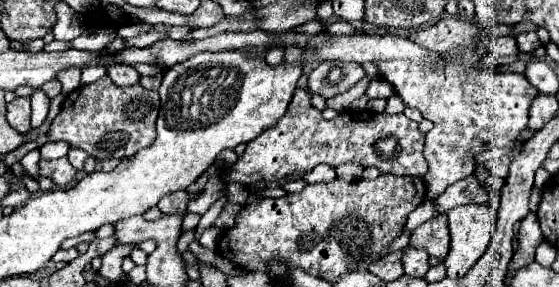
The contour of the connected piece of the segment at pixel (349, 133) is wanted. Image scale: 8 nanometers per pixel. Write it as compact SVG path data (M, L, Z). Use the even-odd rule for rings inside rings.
M296 88L294 98L284 114L284 118L274 126L274 130L264 130L260 138L254 138L238 162L222 174L224 182L240 182L244 186L264 180L270 188L278 188L284 182L298 180L302 174L310 172L318 164L330 164L332 168L356 162L360 166L376 166L382 174L396 176L418 176L428 172L428 162L424 160L424 136L418 124L408 120L404 114L376 114L370 110L352 110L338 114L336 120L324 120L322 112L310 102L306 88Z

